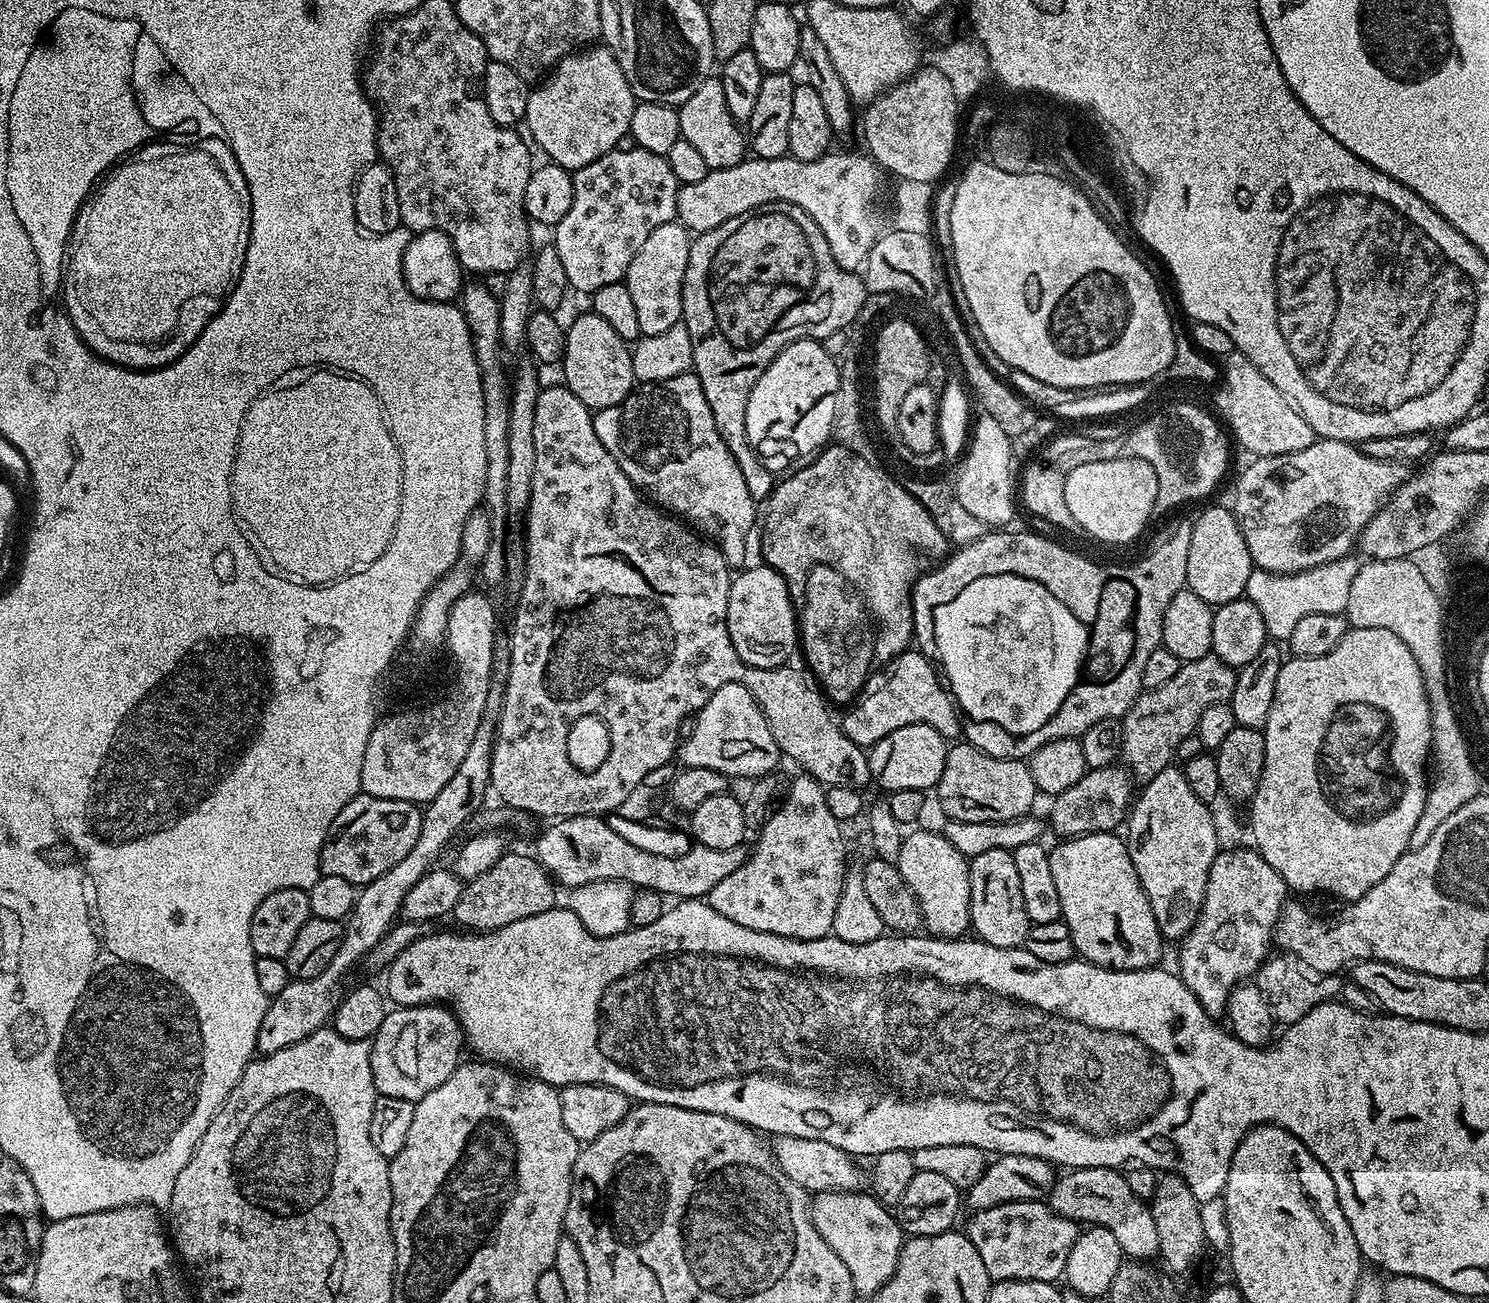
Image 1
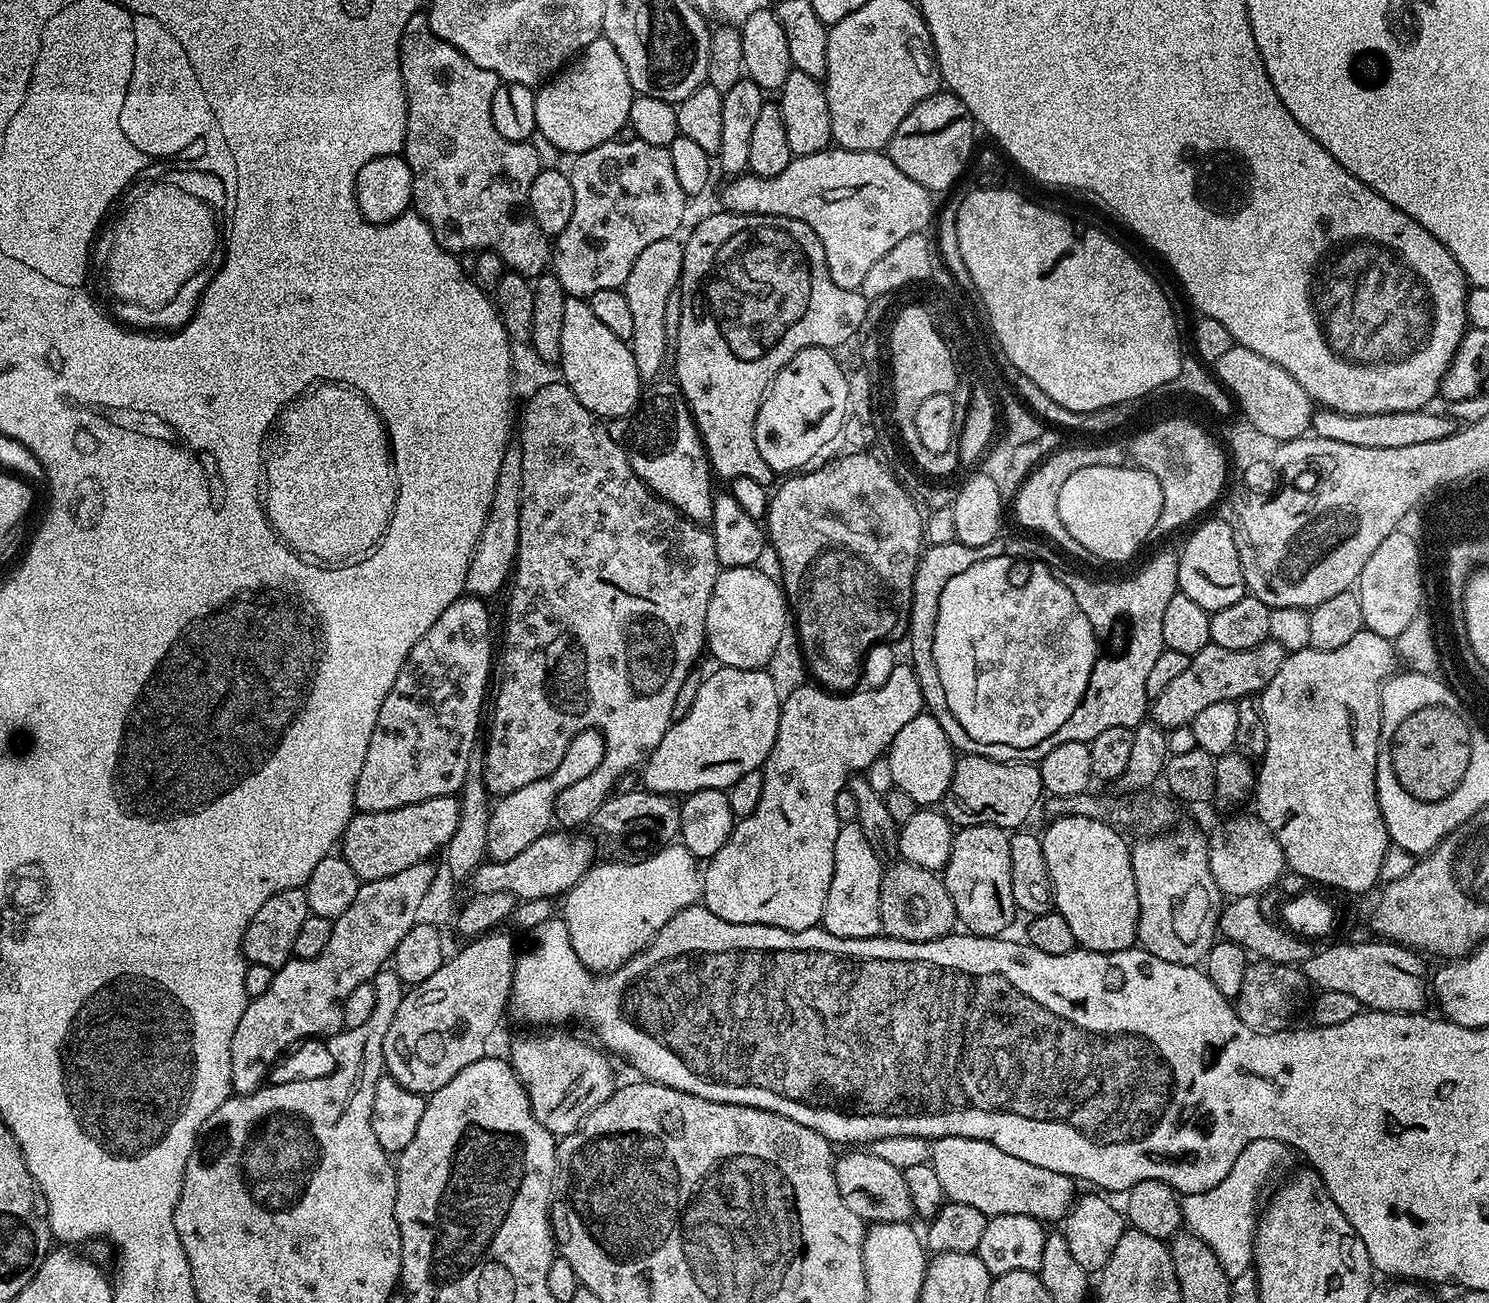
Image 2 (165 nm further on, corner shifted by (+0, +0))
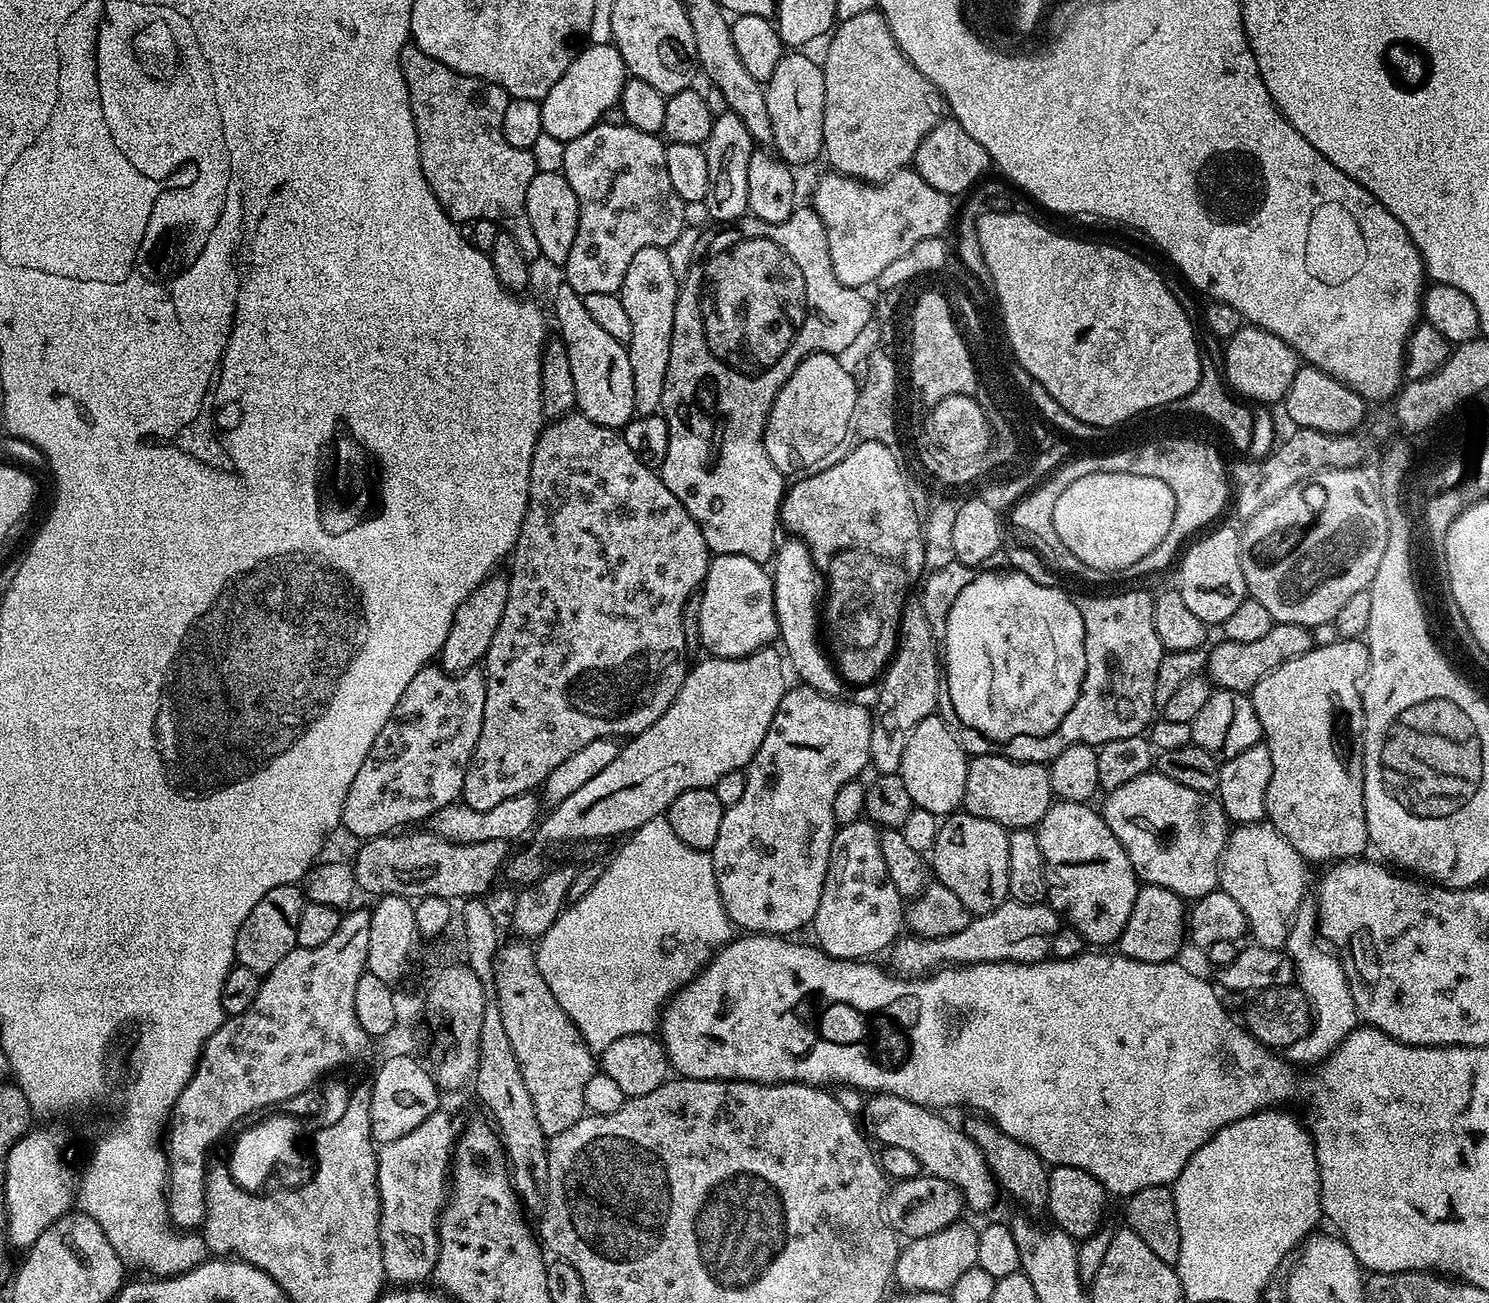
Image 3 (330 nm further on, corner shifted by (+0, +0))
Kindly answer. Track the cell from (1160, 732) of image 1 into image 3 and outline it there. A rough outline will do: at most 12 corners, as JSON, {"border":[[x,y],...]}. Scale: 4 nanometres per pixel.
{"border":[[1273,623],[1255,642],[1211,645],[1217,689],[1251,693],[1313,648],[1313,629]]}

